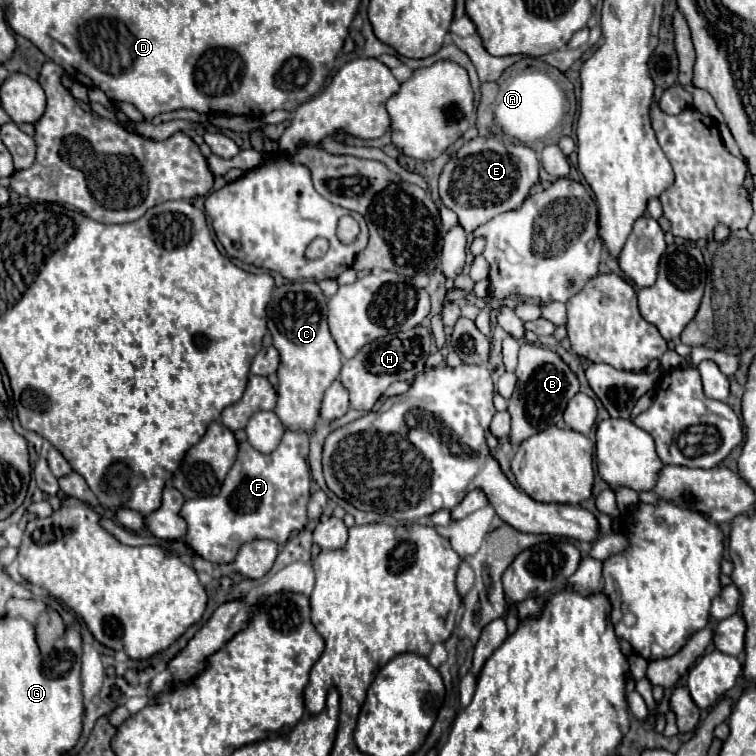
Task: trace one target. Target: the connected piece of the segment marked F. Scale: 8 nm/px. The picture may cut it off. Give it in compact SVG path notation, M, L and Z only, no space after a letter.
M286 430L280 446L272 454L262 454L254 450L248 442L238 444L238 456L226 474L226 480L218 496L210 498L190 498L180 508L180 516L186 520L188 530L182 538L198 556L208 562L228 564L236 556L242 544L256 538L274 540L284 544L294 530L302 530L308 524L306 506L310 498L310 468L308 468L308 434L304 430Z

